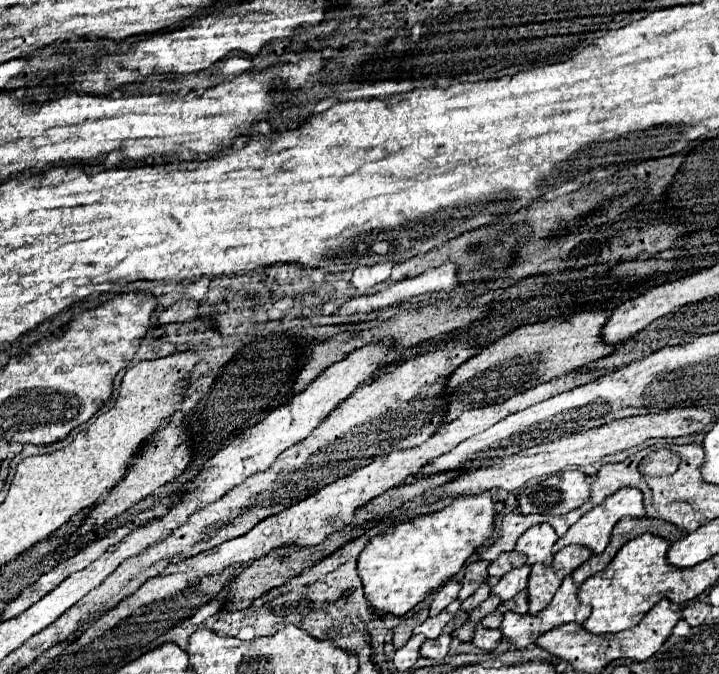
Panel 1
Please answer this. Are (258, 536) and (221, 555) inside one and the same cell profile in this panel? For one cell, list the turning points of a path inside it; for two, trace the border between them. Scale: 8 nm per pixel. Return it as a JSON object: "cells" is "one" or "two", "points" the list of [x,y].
{"cells":"one","points":[[240,547]]}

